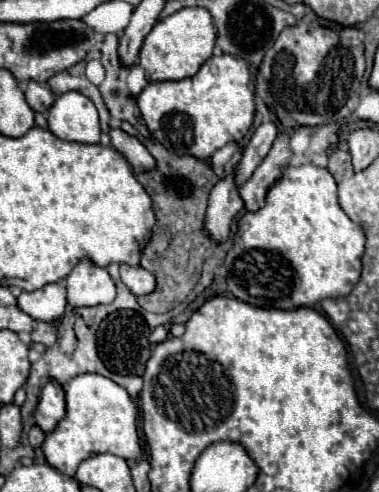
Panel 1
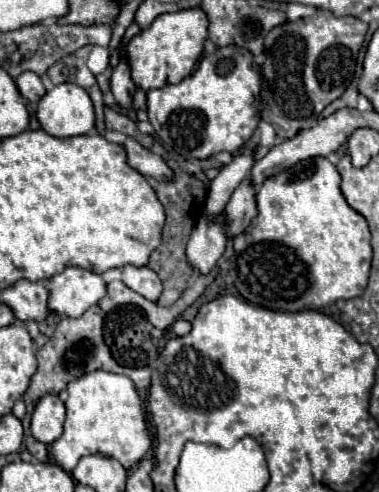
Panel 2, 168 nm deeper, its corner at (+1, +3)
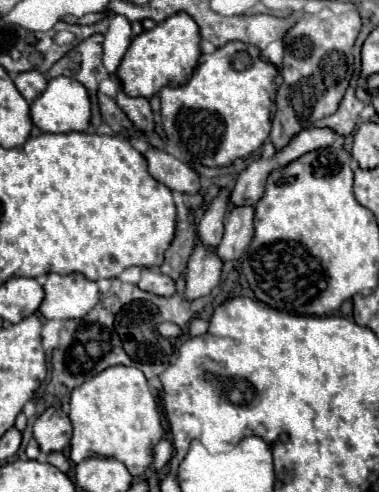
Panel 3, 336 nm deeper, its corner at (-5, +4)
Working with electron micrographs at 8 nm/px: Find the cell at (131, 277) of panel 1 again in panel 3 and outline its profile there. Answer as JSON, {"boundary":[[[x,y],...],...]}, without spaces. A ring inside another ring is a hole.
{"boundary":[[[144,268],[142,270],[142,278],[138,282],[138,286],[146,292],[152,292],[152,294],[158,294],[158,296],[174,296],[176,294],[176,284],[170,276],[166,274],[160,274],[160,272],[154,272],[150,268]]]}

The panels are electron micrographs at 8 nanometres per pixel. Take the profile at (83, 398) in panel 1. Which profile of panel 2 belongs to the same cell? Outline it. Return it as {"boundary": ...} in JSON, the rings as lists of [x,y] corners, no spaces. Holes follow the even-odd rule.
{"boundary":[[[108,371],[86,373],[68,383],[65,407],[64,433],[50,445],[50,453],[68,473],[76,467],[82,455],[94,455],[98,451],[114,457],[126,469],[130,469],[146,455],[152,445],[146,429],[142,401],[130,377]]]}

